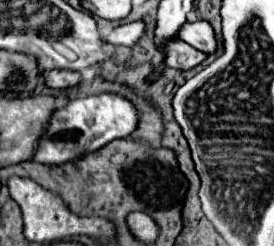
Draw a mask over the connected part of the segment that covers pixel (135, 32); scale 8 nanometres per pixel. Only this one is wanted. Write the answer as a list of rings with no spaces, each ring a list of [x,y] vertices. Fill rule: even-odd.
[[[134,21],[134,23],[128,23],[128,25],[114,27],[104,39],[110,45],[126,45],[126,47],[132,47],[140,39],[142,31],[144,31],[144,21]]]

